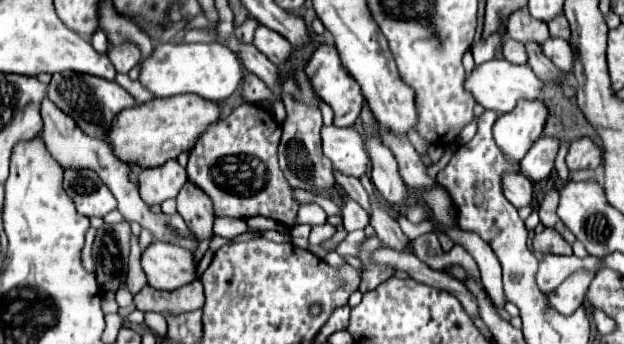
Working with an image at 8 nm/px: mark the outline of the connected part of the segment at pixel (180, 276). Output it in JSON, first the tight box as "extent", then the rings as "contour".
{"extent":[141,241,195,291],"contour":[[[153,241],[141,255],[141,267],[155,289],[173,291],[195,279],[193,253],[173,243]]]}

